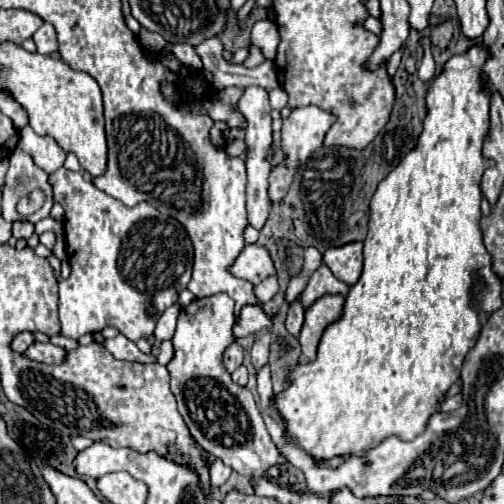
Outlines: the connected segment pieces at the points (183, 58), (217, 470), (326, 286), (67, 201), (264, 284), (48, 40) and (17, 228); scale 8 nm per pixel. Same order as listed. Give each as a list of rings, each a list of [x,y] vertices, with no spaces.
[[[174,43],[172,44],[173,47],[173,53],[175,53],[175,57],[179,59],[179,63],[181,65],[185,65],[186,67],[190,67],[193,65],[194,67],[198,69],[193,69],[196,71],[200,71],[202,69],[202,61],[200,57],[197,57],[197,53],[195,52],[195,48],[189,44],[183,43]]]
[[[215,459],[211,467],[211,483],[215,487],[221,487],[229,479],[229,475],[231,475],[231,469],[221,459]]]
[[[321,265],[317,271],[313,271],[313,275],[307,281],[307,287],[301,293],[301,303],[307,309],[313,301],[317,301],[319,297],[323,297],[325,293],[339,293],[339,295],[347,295],[349,285],[343,283],[341,279],[337,279],[331,269],[327,265]]]
[[[63,167],[49,175],[49,185],[53,187],[53,201],[65,209],[65,251],[71,265],[71,277],[59,283],[61,335],[77,339],[85,333],[117,327],[131,341],[151,337],[161,313],[177,303],[179,291],[183,291],[191,279],[193,245],[183,225],[173,217],[163,215],[147,201],[127,207],[115,197],[99,191],[91,181],[85,181],[81,173]]]
[[[267,277],[263,279],[259,285],[255,285],[255,297],[261,301],[261,303],[267,303],[275,293],[277,293],[279,285],[277,285],[277,279],[275,277]]]
[[[43,23],[35,35],[33,35],[33,41],[37,45],[37,53],[41,55],[51,55],[57,51],[57,33],[55,33],[55,27],[51,23]]]
[[[29,221],[13,223],[13,237],[15,239],[29,239],[31,235],[33,235],[33,223],[29,223]]]

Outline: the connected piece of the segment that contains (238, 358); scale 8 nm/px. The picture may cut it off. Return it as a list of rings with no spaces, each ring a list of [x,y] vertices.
[[[233,343],[227,347],[227,351],[223,355],[223,363],[229,373],[233,373],[243,363],[243,355],[245,355],[245,349],[239,343]]]

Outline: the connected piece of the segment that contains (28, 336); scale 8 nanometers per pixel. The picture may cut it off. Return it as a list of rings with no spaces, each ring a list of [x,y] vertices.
[[[17,333],[17,335],[13,337],[13,341],[11,341],[11,349],[13,349],[15,353],[23,353],[33,341],[35,341],[35,339],[33,339],[33,333]]]

